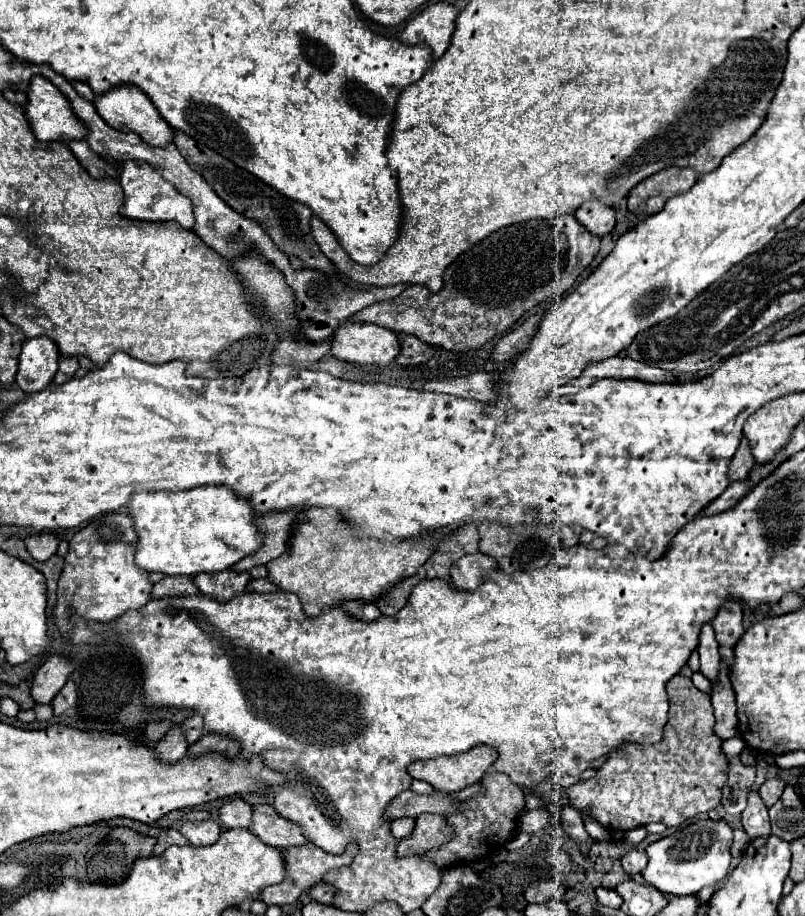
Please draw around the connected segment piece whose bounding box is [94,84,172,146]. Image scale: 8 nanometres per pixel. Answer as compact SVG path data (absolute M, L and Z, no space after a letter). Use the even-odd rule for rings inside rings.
M130 84L114 86L108 92L98 94L94 98L94 106L96 106L98 114L104 118L104 122L108 126L112 126L114 130L134 132L150 146L166 146L166 144L172 142L172 128L166 124L166 120L162 120L160 112L152 104L152 100L134 84L132 86Z

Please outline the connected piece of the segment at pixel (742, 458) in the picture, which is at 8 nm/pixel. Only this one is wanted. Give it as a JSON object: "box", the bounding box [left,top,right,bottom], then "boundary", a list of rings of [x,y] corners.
{"box":[730,436,756,482],"boundary":[[[746,436],[740,438],[740,446],[738,452],[734,454],[732,462],[730,462],[730,482],[738,482],[738,480],[746,480],[746,476],[750,474],[750,470],[754,468],[756,460],[750,452],[750,444],[746,440]]]}

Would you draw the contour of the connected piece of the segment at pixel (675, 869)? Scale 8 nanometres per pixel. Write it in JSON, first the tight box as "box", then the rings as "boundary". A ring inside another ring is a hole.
{"box":[640,820,732,896],"boundary":[[[698,820],[666,838],[660,838],[646,846],[648,864],[640,872],[642,878],[654,884],[660,892],[674,896],[688,896],[700,892],[708,884],[718,884],[728,874],[730,866],[732,828],[720,820]]]}

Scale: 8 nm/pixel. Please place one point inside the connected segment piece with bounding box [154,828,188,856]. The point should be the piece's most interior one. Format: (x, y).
(168, 836)

